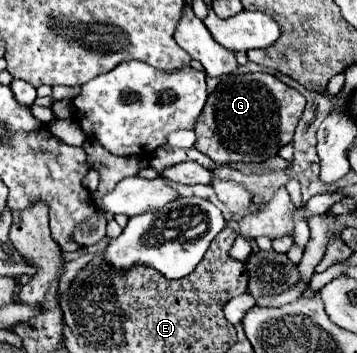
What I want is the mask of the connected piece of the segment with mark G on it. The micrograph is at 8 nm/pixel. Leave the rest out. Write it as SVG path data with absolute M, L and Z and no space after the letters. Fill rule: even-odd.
M254 72L226 76L208 96L206 106L194 124L194 146L220 164L260 162L272 158L282 146L292 142L304 106L304 96L272 74Z

